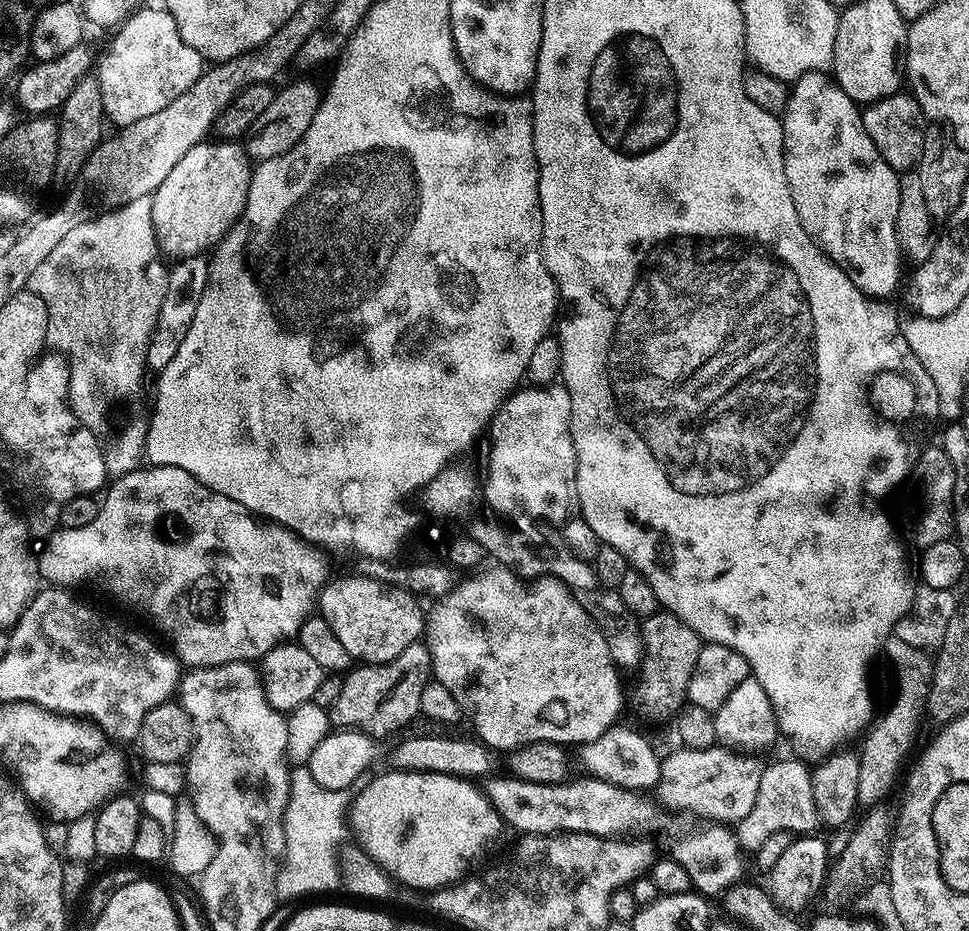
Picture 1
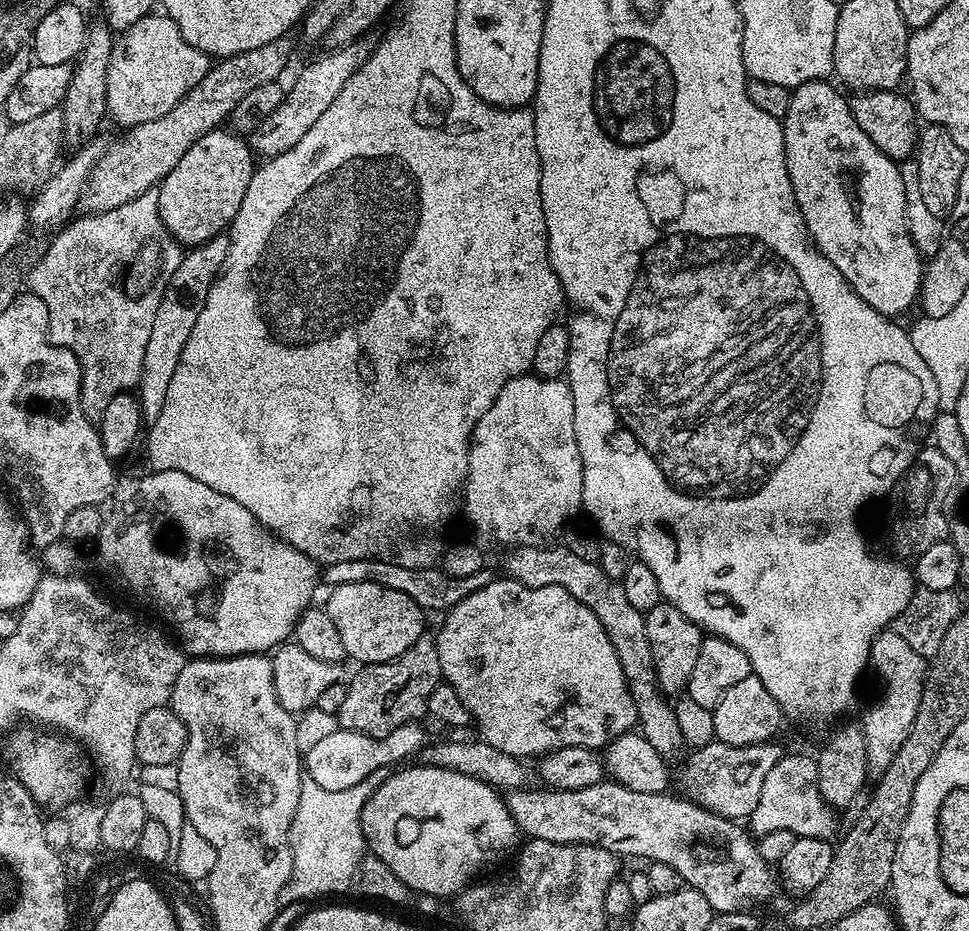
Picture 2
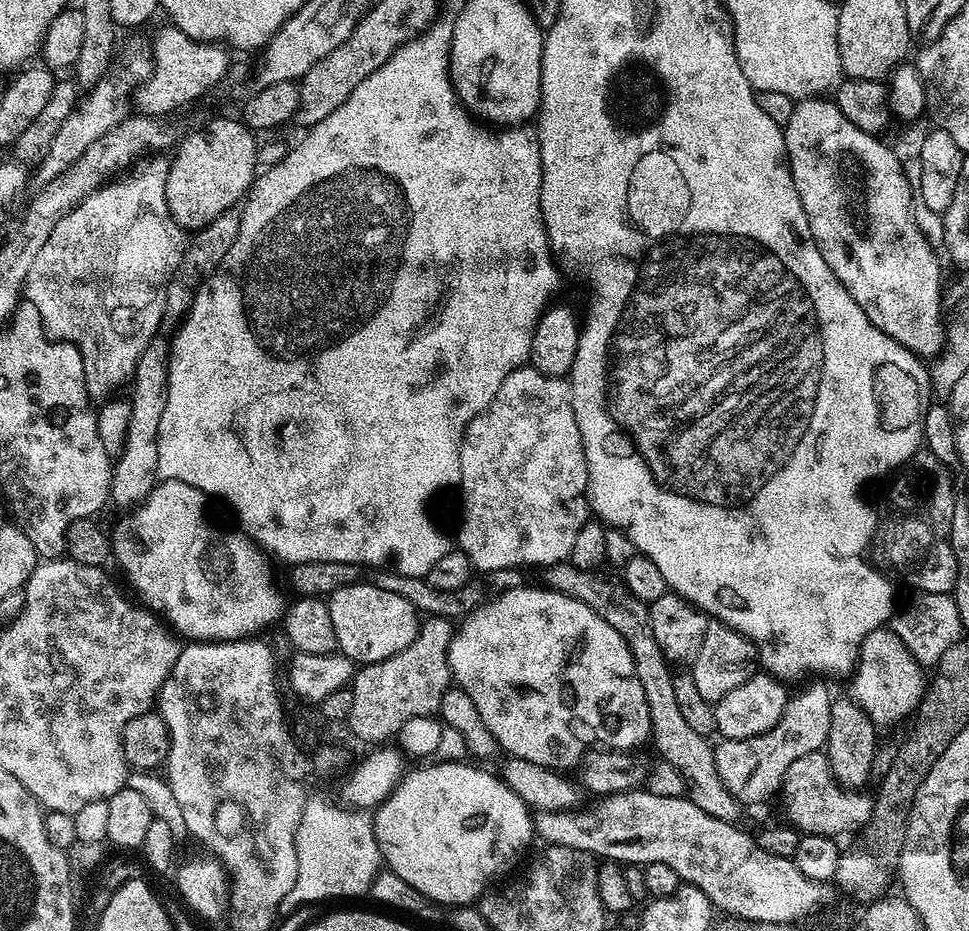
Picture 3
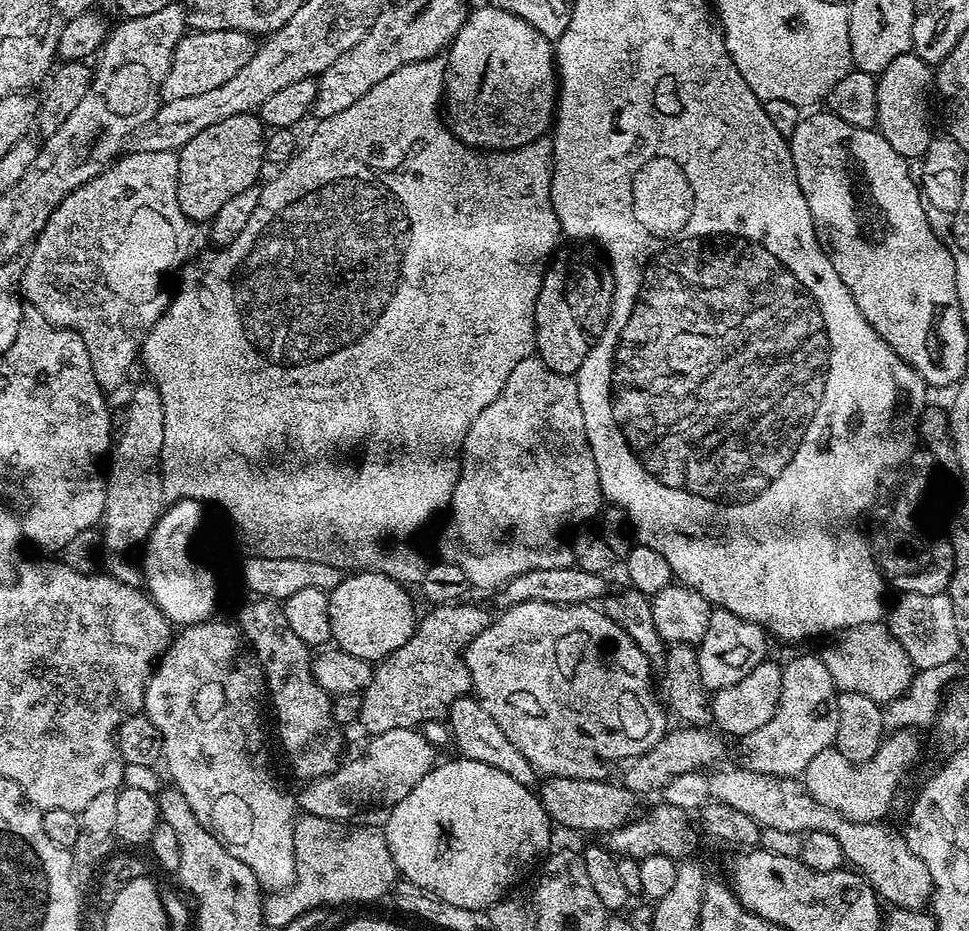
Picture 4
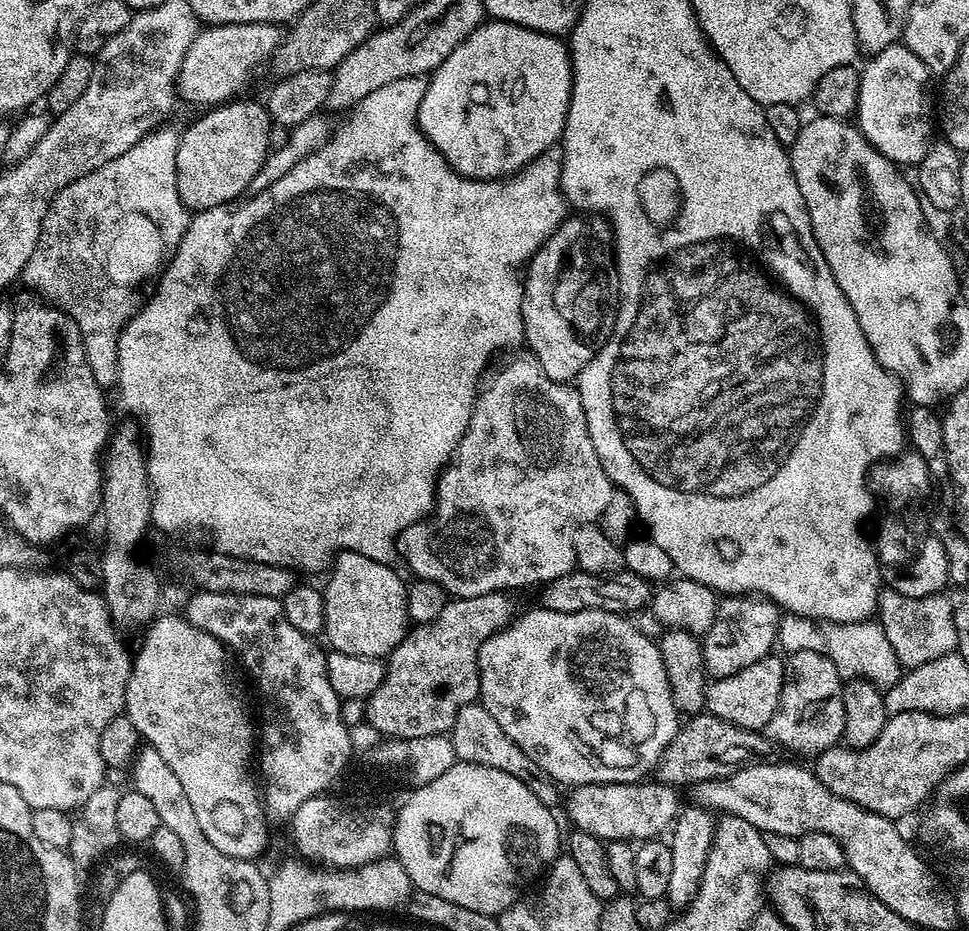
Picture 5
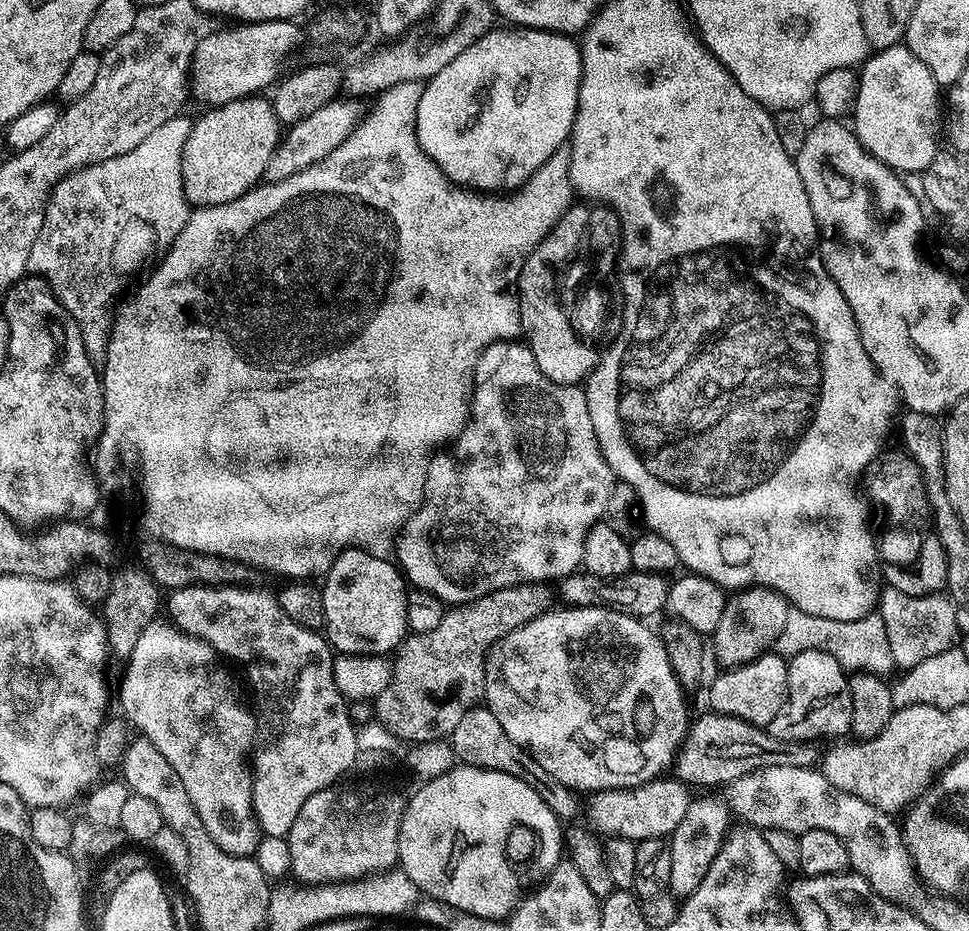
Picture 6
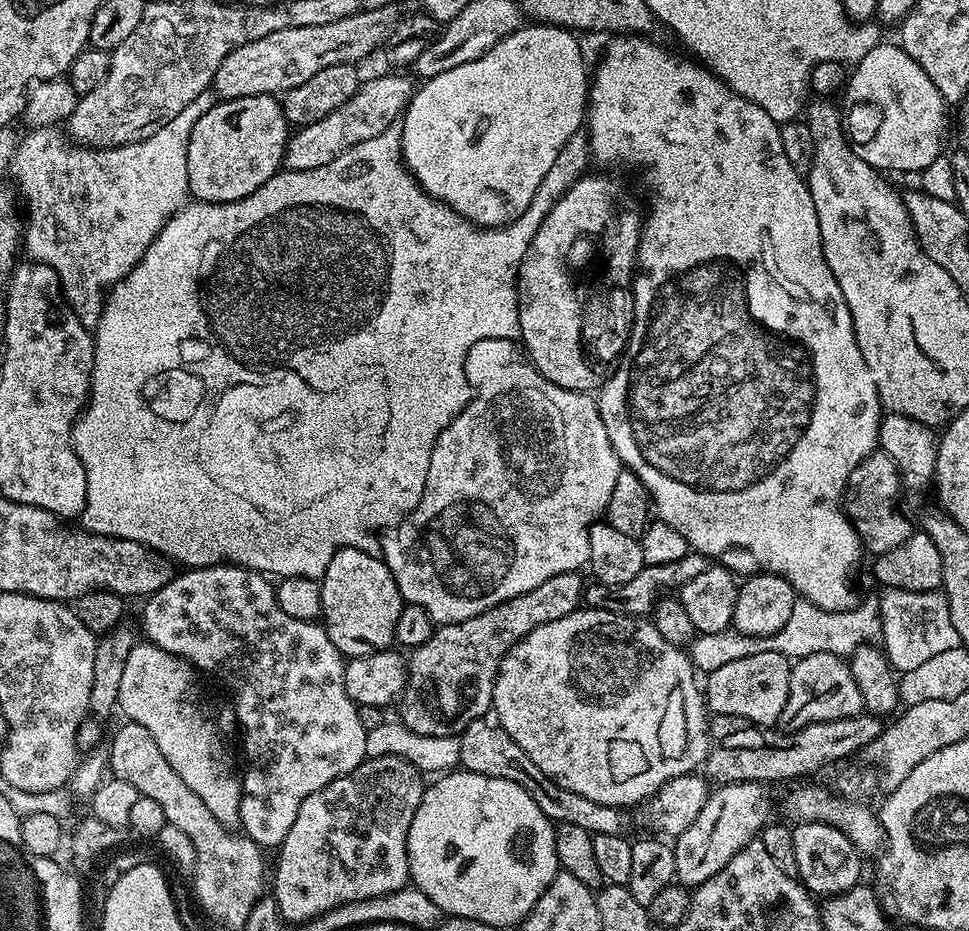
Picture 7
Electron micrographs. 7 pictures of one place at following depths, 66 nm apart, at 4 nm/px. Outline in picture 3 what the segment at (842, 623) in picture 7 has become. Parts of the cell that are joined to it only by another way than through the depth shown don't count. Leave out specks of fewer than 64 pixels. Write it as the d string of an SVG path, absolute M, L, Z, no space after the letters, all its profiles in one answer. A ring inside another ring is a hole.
M885 626L866 634L866 638L860 643L858 649L858 659L854 669L856 677L852 680L851 699L857 701L860 709L871 718L873 724L883 726L883 724L896 724L903 716L911 717L920 706L920 701L924 699L926 691L926 672L920 663L906 650L906 645L898 634L894 634L891 627Z

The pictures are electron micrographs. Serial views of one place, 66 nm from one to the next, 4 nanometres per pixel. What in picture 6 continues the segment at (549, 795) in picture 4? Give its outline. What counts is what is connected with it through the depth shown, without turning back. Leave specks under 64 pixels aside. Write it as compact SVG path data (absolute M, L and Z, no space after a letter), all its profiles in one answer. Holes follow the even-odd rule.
M657 778L637 788L615 788L597 792L587 801L586 812L592 815L591 827L605 837L621 836L634 841L659 840L671 837L682 822L694 798L689 785L675 778ZM669 779L669 780L668 780Z

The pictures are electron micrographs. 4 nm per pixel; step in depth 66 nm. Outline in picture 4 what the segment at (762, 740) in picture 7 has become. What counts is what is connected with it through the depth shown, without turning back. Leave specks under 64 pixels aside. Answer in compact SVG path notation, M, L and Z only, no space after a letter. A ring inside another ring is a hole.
M673 727L665 732L663 738L646 754L636 757L627 765L628 773L622 777L622 783L624 787L637 794L643 794L643 792L659 793L680 774L711 769L713 766L719 765L716 763L724 756L724 744L719 738L721 739L711 727Z

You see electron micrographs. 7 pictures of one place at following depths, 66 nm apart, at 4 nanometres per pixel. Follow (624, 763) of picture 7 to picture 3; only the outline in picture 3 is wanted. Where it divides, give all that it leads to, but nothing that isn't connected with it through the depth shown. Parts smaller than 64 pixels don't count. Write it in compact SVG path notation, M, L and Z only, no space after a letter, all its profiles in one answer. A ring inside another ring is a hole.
M525 586L493 595L491 600L481 604L459 621L448 647L448 665L452 670L453 681L459 688L466 690L466 694L470 694L470 702L474 702L478 714L482 714L482 722L486 722L490 734L494 734L501 749L508 756L526 758L526 762L534 762L538 766L557 770L575 769L584 753L589 750L628 750L624 748L636 748L644 743L647 745L652 735L650 710L646 706L646 694L642 690L642 682L638 682L636 677L634 658L627 640L624 640L622 634L618 634L618 630L614 630L614 626L604 621L590 606L572 596L567 596L566 593L553 591L548 586L541 587Z

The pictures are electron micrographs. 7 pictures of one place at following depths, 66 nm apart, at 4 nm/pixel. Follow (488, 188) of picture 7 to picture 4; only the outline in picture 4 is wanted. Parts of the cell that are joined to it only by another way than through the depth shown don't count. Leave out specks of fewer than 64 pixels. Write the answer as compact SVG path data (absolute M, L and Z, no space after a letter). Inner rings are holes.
M473 7L446 52L443 99L446 101L446 123L464 144L477 150L507 150L532 144L554 124L558 77L553 41L538 34L530 22L506 10Z

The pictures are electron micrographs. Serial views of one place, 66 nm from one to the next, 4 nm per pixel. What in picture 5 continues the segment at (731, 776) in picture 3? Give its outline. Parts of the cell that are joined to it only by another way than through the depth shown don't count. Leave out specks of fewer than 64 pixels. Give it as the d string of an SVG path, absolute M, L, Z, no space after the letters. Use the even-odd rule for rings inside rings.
M814 650L791 653L784 666L784 689L778 710L770 718L763 733L777 749L797 752L800 756L815 757L843 741L846 706L845 681L838 674L834 662Z

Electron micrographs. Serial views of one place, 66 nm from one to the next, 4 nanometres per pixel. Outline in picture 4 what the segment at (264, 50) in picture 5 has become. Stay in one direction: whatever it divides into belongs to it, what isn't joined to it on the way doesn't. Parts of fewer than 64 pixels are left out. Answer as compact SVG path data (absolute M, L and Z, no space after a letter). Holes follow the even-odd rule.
M233 28L213 32L189 31L180 39L172 55L172 65L162 89L163 99L173 100L203 94L206 90L217 89L224 82L229 82L255 55L258 44L252 40L255 39L249 33Z

